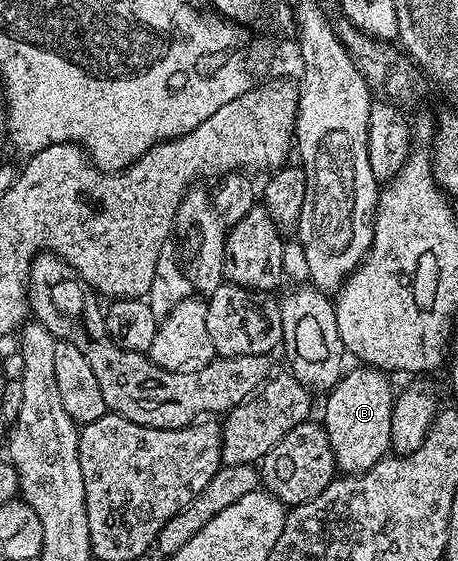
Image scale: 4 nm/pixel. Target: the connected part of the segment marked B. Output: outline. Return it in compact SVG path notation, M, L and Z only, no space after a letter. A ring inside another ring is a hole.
M358 367L328 390L323 424L331 439L335 463L342 474L366 473L390 452L395 389L389 386L388 380L390 378L380 369Z

